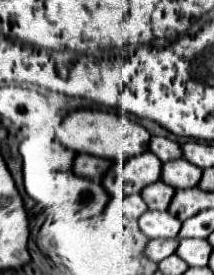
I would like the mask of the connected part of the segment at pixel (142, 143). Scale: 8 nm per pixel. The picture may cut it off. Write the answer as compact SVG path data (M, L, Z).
M78 109L78 111L68 113L62 119L60 127L54 133L54 139L74 153L88 153L88 155L102 157L102 159L124 161L124 159L130 159L134 155L148 151L150 133L142 125L138 125L118 113L98 111L98 109Z

